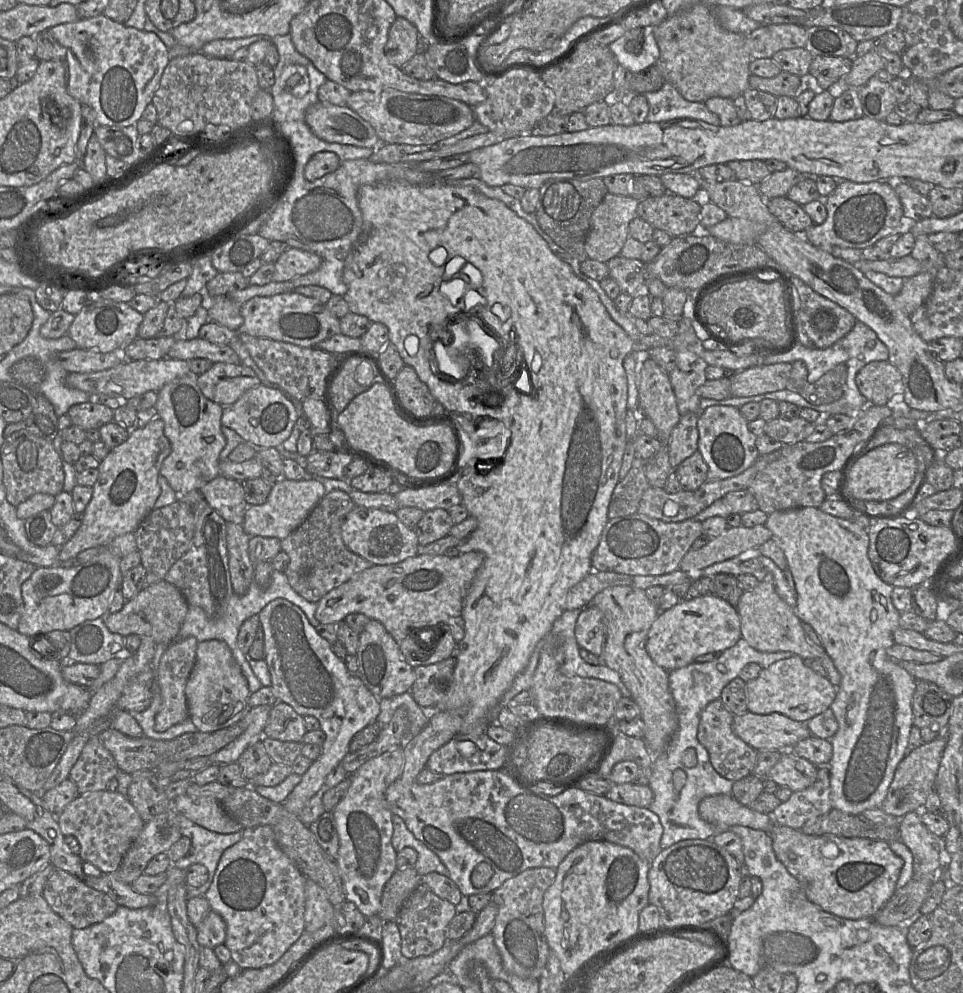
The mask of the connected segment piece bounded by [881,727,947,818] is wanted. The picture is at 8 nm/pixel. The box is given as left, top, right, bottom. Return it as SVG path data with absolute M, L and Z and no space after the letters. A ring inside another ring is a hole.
M947 727L939 732L939 736L909 752L898 764L893 780L888 789L881 809L897 818L909 812L922 811L928 795L934 791L936 775L943 751L947 743Z

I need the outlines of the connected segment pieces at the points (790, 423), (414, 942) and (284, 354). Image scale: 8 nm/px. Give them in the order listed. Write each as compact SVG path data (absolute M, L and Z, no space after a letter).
M800 416L792 419L777 417L765 423L764 433L783 444L793 444L804 441L814 426Z
M421 883L404 902L395 923L401 936L401 953L413 959L429 956L443 947L446 928L456 915L455 905L438 897L427 885Z
M239 333L238 336L270 382L278 385L285 393L299 401L306 398L321 398L324 379L330 367L331 353L317 347L301 347L246 333Z

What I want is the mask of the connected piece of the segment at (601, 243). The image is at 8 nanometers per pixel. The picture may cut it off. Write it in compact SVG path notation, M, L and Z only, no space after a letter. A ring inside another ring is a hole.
M607 193L593 211L585 241L589 259L607 263L620 251L629 236L629 223L637 216L639 201L631 196Z

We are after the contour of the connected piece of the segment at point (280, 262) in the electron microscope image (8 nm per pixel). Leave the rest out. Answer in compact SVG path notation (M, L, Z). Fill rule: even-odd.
M290 247L274 263L273 282L288 281L296 276L317 270L322 259L315 253Z

